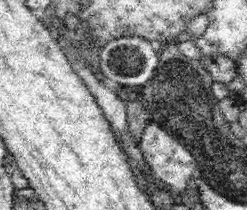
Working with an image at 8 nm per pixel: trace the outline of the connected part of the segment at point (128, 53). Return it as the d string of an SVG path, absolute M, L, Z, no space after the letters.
M133 36L107 42L99 49L98 67L102 76L137 91L156 75L159 56L154 45L154 42Z

